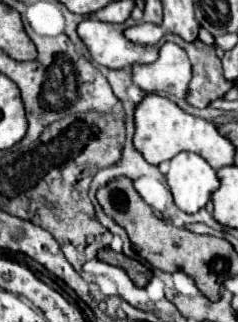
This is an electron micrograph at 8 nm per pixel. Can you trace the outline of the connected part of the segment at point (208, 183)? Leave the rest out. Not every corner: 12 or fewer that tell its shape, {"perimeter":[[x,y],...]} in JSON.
{"perimeter":[[197,153],[169,161],[167,183],[183,213],[197,213],[219,189]]}

